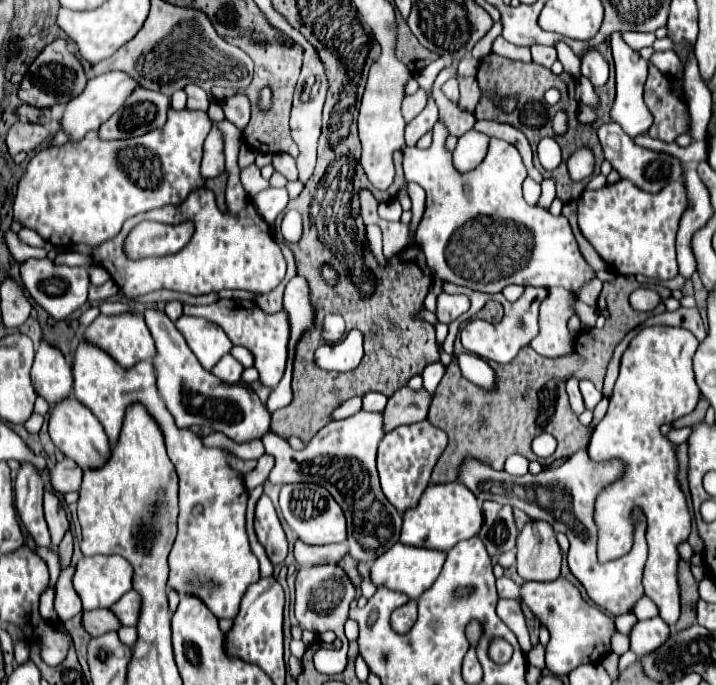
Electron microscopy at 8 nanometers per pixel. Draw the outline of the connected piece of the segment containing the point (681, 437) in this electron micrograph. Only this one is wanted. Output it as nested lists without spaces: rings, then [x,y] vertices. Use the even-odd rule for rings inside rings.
[[[691,427],[675,429],[670,431],[670,433],[666,435],[666,439],[670,439],[670,441],[672,441],[672,443],[676,444],[678,447],[680,444],[687,442],[691,432],[692,432]]]

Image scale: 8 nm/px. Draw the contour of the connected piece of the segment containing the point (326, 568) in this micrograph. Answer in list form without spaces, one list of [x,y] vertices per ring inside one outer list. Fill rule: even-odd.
[[[320,565],[320,567],[302,567],[296,575],[296,619],[300,627],[324,633],[334,631],[340,639],[344,639],[344,623],[348,619],[348,605],[356,597],[356,589],[350,583],[348,575],[338,565]]]

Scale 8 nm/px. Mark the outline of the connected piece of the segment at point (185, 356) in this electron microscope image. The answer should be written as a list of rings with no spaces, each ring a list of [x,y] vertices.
[[[146,309],[144,317],[158,349],[158,355],[154,359],[158,375],[158,391],[168,411],[176,419],[178,427],[192,427],[192,425],[210,427],[214,431],[224,433],[236,443],[262,439],[266,433],[272,431],[270,411],[260,403],[258,395],[252,389],[248,389],[242,383],[236,385],[220,383],[220,379],[212,377],[212,373],[200,367],[200,363],[196,363],[196,357],[192,357],[192,351],[188,351],[184,337],[176,331],[174,323],[164,315],[164,311]]]

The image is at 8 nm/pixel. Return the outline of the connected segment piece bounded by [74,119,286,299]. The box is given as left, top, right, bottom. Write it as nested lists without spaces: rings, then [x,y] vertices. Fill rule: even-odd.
[[[226,119],[214,121],[214,127],[222,133],[224,139],[224,163],[228,173],[226,213],[218,209],[214,201],[214,193],[210,189],[194,189],[180,205],[166,205],[128,219],[122,231],[114,239],[104,241],[100,247],[86,247],[86,245],[74,247],[74,251],[90,255],[92,265],[102,265],[112,275],[112,279],[126,297],[132,299],[136,295],[146,295],[158,289],[182,291],[188,295],[218,293],[222,289],[268,293],[284,279],[286,261],[280,253],[280,247],[274,241],[268,223],[262,217],[258,217],[254,205],[248,199],[248,193],[244,191],[244,187],[240,187],[240,167],[236,159],[238,159],[238,149],[242,145],[242,131],[236,129]],[[144,219],[158,219],[166,224],[192,221],[196,231],[190,243],[180,253],[168,257],[144,257],[138,261],[130,261],[124,253],[124,239],[128,237],[132,227]]]

